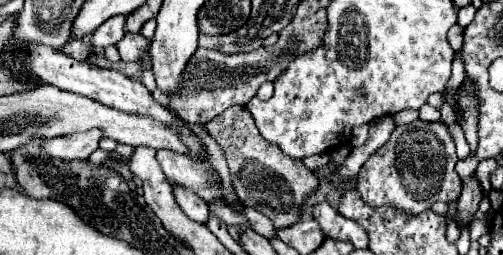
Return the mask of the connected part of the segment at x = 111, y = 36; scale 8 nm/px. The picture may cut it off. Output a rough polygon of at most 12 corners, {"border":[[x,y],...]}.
{"border":[[126,16],[106,20],[90,36],[98,50],[122,40]]}

